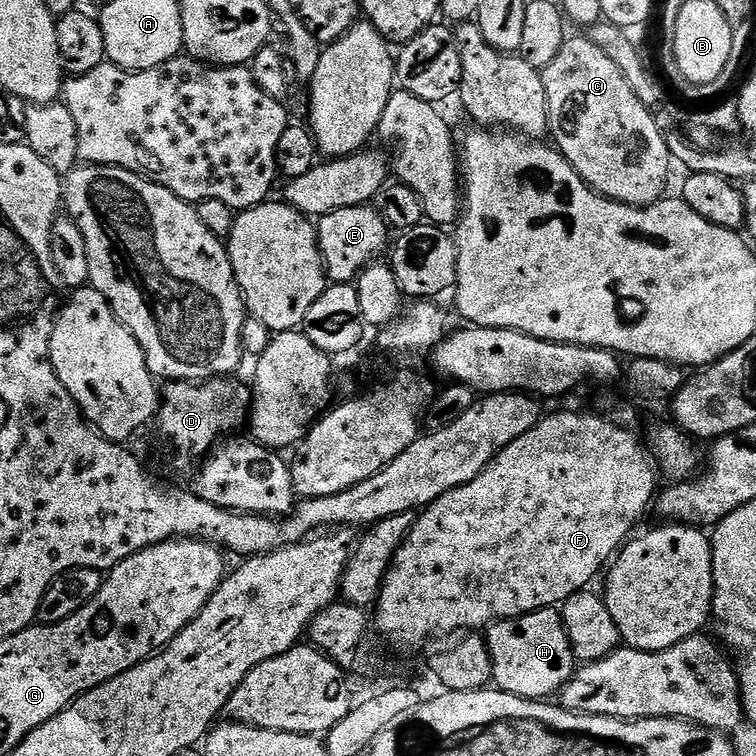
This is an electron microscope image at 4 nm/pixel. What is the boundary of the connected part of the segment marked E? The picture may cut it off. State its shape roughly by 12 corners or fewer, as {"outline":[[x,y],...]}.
{"outline":[[372,206],[319,217],[324,271],[352,284],[389,251]]}

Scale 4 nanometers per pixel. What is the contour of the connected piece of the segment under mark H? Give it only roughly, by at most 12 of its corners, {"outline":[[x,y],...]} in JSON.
{"outline":[[563,615],[487,629],[495,687],[543,701],[578,668]]}

